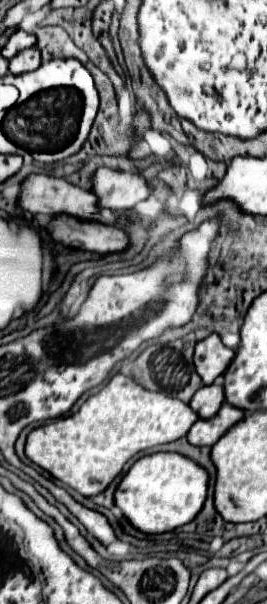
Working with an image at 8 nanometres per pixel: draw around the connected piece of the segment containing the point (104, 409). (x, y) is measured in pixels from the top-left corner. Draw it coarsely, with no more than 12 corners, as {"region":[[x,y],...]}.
{"region":[[115,374],[25,454],[103,494],[133,456],[185,436],[189,404]]}

